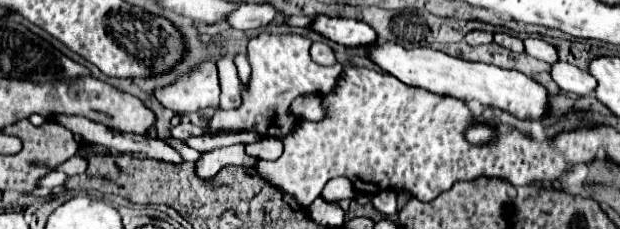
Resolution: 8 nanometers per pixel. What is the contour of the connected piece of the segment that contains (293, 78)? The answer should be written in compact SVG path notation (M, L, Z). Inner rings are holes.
M261 33L255 39L251 39L247 47L247 57L253 73L247 91L243 91L243 105L235 111L221 111L217 107L215 109L217 113L211 119L209 127L213 131L217 129L255 131L263 137L277 137L277 139L287 135L297 125L297 119L289 113L291 101L307 91L321 93L321 95L331 93L335 89L339 73L343 71L339 63L333 67L321 67L315 61L311 61L309 47L311 47L311 39L301 35Z

